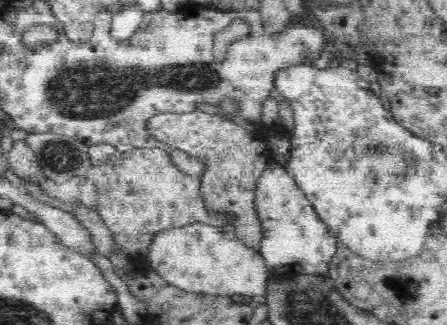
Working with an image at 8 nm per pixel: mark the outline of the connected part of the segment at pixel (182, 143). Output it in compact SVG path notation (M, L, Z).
M224 99L216 104L218 114L208 114L196 110L187 113L162 113L147 120L147 131L158 142L164 142L182 150L188 156L196 158L204 164L204 172L200 174L202 182L202 197L205 207L210 213L222 213L236 217L231 224L231 235L244 243L246 247L259 251L262 240L262 227L255 210L255 190L258 178L265 172L268 160L266 143L263 137L256 138L254 132L239 127L234 120L221 114L236 114L238 102L234 99Z

